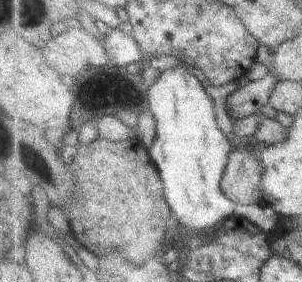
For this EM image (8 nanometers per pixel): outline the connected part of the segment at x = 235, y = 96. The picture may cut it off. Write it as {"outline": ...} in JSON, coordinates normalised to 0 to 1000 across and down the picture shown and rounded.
{"outline":[[[887,255],[864,284],[825,287],[758,337],[745,365],[752,411],[788,426],[811,411],[864,408],[877,365],[891,365],[904,309],[930,280]]]}

